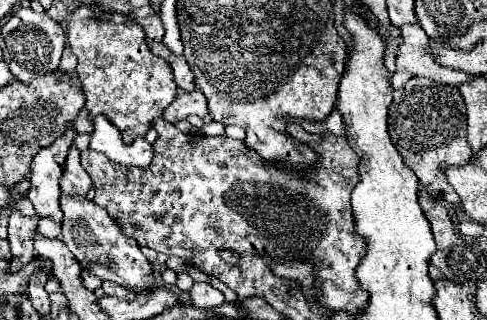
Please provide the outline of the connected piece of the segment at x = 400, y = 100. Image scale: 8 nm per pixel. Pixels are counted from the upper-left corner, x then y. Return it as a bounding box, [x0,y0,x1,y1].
[389,78,471,208]

